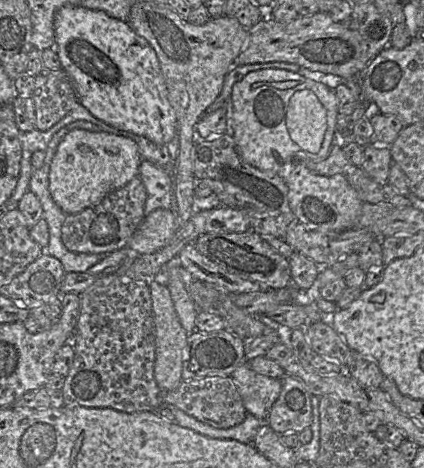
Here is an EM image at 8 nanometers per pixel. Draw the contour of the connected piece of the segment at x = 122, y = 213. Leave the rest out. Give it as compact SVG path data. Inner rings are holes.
M139 176L117 188L99 203L81 212L68 214L61 227L61 240L65 247L78 253L111 253L127 246L129 240L146 217L144 215L147 192Z

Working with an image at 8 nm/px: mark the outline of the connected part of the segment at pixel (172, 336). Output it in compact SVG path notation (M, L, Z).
M153 279L149 283L149 288L154 321L154 378L162 391L171 391L182 382L182 352L187 343L188 333L179 321L168 287Z

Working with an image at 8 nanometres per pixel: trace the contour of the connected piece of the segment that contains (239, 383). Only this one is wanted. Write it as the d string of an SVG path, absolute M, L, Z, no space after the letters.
M244 362L231 375L248 414L265 420L279 397L280 379L264 376L253 371Z

